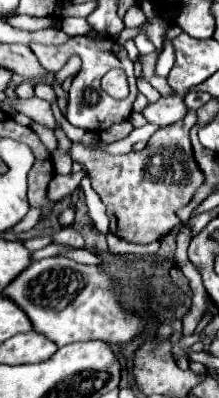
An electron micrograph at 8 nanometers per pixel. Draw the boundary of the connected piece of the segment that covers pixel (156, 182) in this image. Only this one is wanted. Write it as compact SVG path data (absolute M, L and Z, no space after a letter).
M188 112L184 120L158 128L144 150L118 156L98 150L98 144L72 144L70 156L74 162L84 164L90 172L92 188L98 192L100 200L106 206L112 234L132 244L150 244L180 224L180 220L176 218L176 210L186 206L188 200L194 196L196 188L202 184L200 170L192 160L192 148L188 138L188 130L194 122L196 114Z

